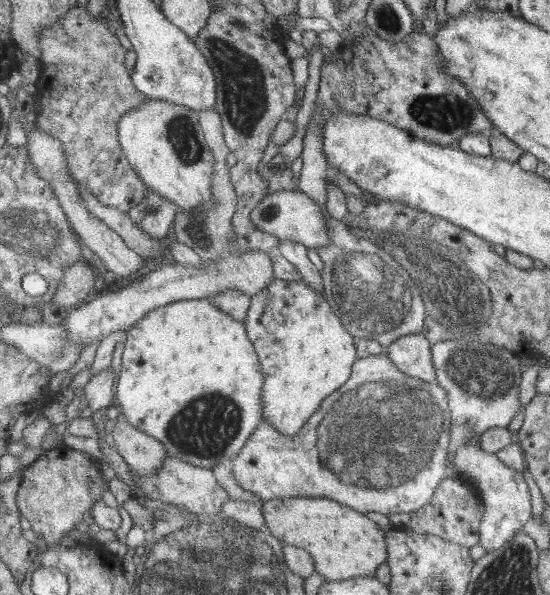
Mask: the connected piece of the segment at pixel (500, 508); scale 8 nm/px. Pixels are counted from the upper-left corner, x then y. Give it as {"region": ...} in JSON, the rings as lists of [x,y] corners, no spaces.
{"region":[[[462,444],[453,454],[452,459],[457,477],[473,478],[477,482],[477,490],[484,514],[480,522],[480,545],[484,553],[498,550],[505,542],[508,542],[522,532],[524,524],[527,524],[532,516],[532,494],[530,488],[522,476],[522,471],[517,471],[506,465],[497,453],[486,452],[481,444]]]}

